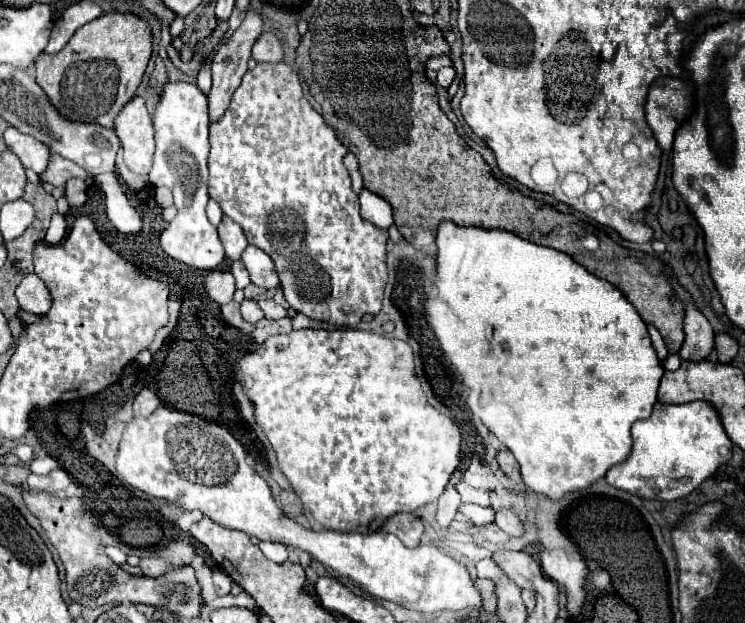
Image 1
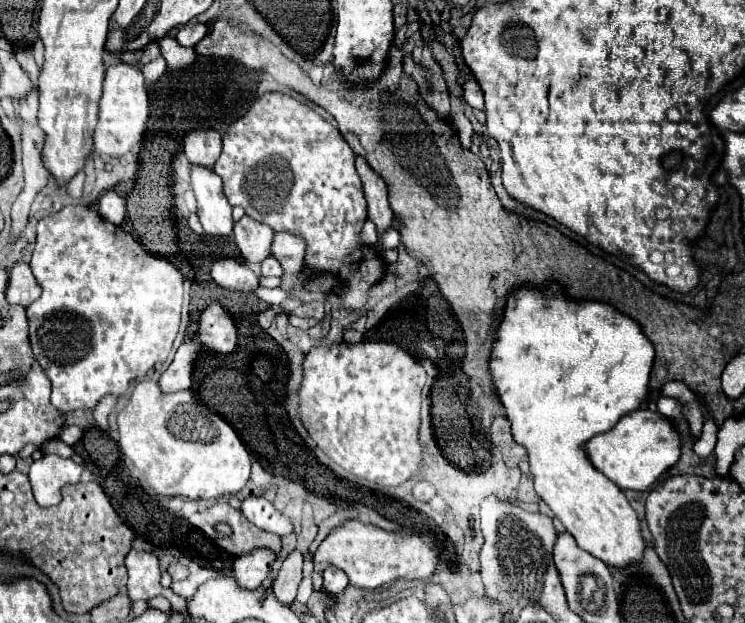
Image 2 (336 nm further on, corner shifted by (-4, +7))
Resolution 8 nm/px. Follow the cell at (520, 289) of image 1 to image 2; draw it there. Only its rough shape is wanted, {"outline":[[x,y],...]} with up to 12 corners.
{"outline":[[513,292],[489,364],[535,492],[579,548],[639,564],[585,440],[647,396],[639,324]]}

